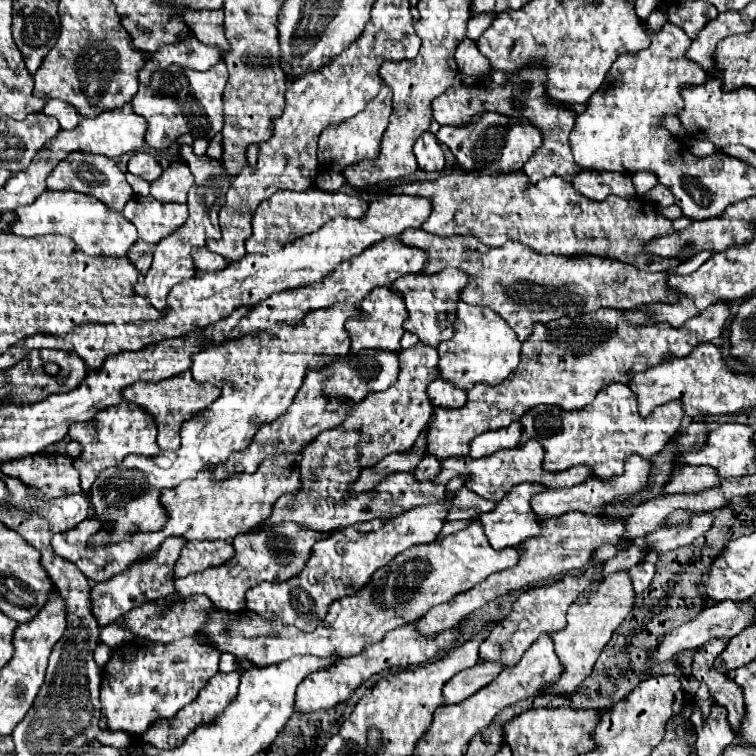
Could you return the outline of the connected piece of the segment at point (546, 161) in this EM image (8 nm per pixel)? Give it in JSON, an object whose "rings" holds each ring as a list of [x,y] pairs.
{"rings":[[[530,64],[524,66],[516,72],[490,72],[488,76],[466,76],[462,72],[456,74],[454,84],[438,98],[434,98],[432,110],[434,110],[434,120],[444,126],[466,126],[476,114],[484,112],[496,112],[496,114],[506,114],[508,118],[524,118],[530,124],[534,124],[542,132],[542,146],[538,152],[538,158],[542,160],[528,160],[524,164],[524,174],[528,176],[530,184],[536,184],[542,178],[548,176],[560,176],[566,182],[572,182],[576,174],[582,172],[582,168],[574,162],[572,150],[568,136],[576,124],[576,112],[562,106],[560,102],[554,102],[546,94],[546,70],[540,64]]]}

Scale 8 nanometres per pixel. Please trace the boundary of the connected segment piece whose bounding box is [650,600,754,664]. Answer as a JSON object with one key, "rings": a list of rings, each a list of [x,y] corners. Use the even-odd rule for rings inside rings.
{"rings":[[[724,600],[724,602],[718,602],[714,606],[706,606],[694,620],[682,624],[680,628],[674,628],[672,632],[664,634],[662,642],[658,644],[656,652],[650,656],[650,664],[658,664],[658,662],[664,662],[664,660],[670,660],[674,654],[682,652],[682,650],[688,650],[688,648],[700,648],[702,644],[706,644],[706,640],[712,640],[712,638],[734,638],[738,632],[742,632],[744,628],[748,628],[750,624],[754,622],[754,602],[748,600],[748,602],[742,602],[742,604],[734,604],[732,600]]]}

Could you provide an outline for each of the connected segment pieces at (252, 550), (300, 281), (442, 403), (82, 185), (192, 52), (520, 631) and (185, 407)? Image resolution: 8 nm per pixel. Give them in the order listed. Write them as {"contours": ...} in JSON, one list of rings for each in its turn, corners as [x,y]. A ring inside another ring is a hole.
{"contours":[[[[278,522],[274,526],[266,526],[260,532],[248,532],[234,538],[236,556],[224,564],[222,568],[208,568],[198,574],[190,574],[186,578],[176,580],[176,592],[180,596],[204,594],[216,608],[226,612],[242,612],[246,608],[246,590],[260,584],[262,580],[268,582],[284,582],[294,578],[294,558],[308,558],[312,546],[318,540],[328,538],[328,532],[314,532],[296,522]]],[[[382,196],[382,200],[374,200],[368,212],[358,220],[334,218],[328,224],[324,224],[318,232],[296,238],[278,252],[246,254],[238,264],[230,264],[230,268],[224,268],[220,272],[198,272],[186,284],[178,284],[178,288],[170,290],[166,314],[156,322],[130,322],[122,326],[86,322],[78,328],[68,330],[66,334],[38,334],[38,348],[58,348],[64,352],[74,352],[86,362],[90,370],[96,370],[112,354],[138,352],[148,348],[150,344],[158,344],[168,338],[182,338],[188,332],[202,330],[230,316],[236,308],[254,306],[256,302],[266,300],[274,292],[310,286],[334,272],[340,262],[358,256],[374,242],[388,236],[398,236],[406,228],[420,228],[426,216],[430,216],[430,202],[426,198]]],[[[436,378],[428,386],[428,396],[432,408],[460,408],[466,404],[466,390],[442,378]]],[[[72,152],[70,156],[66,156],[66,160],[62,160],[62,164],[58,164],[58,168],[54,168],[54,172],[48,176],[48,190],[72,190],[88,194],[98,198],[114,212],[122,212],[126,202],[134,198],[134,192],[126,182],[126,176],[120,172],[114,160],[110,160],[108,156],[82,156],[80,152]]],[[[194,34],[188,36],[184,42],[178,44],[170,44],[160,48],[150,60],[148,64],[140,70],[140,82],[150,80],[150,74],[154,70],[162,70],[168,68],[172,64],[176,66],[184,66],[184,68],[194,68],[194,70],[208,70],[212,68],[216,62],[220,60],[220,52],[214,46],[206,46],[202,44]]],[[[566,576],[560,582],[554,584],[544,584],[544,586],[534,586],[524,590],[514,606],[512,612],[490,632],[490,636],[506,636],[506,638],[490,638],[482,642],[480,646],[480,658],[482,660],[500,660],[504,666],[514,666],[522,658],[522,654],[534,644],[534,640],[540,634],[554,634],[566,626],[566,610],[574,600],[580,596],[584,590],[584,584],[574,584],[574,576]]],[[[182,372],[172,378],[174,382],[134,382],[124,388],[124,402],[146,408],[146,414],[150,414],[158,426],[158,446],[160,450],[178,450],[180,448],[180,426],[184,420],[204,412],[216,398],[218,388],[210,384],[196,384],[190,376],[190,372]]]]}

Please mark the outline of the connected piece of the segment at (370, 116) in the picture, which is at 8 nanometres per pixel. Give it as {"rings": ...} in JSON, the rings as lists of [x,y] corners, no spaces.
{"rings":[[[382,86],[382,92],[354,118],[346,120],[346,124],[340,124],[338,128],[326,128],[318,140],[318,160],[320,168],[328,172],[344,170],[346,166],[358,164],[362,160],[374,160],[380,154],[380,140],[384,130],[388,128],[388,118],[392,112],[392,96],[390,88]]]}

